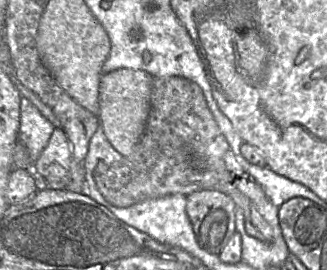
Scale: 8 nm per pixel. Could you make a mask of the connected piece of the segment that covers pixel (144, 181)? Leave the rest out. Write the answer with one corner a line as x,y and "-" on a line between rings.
179,76
154,77
149,115
132,154
111,165
99,163
94,178
103,197
121,208
168,195
188,196
200,190
219,191
242,208
247,233
269,243
273,239
271,226
254,203
234,186
235,177
226,168
224,154
229,150
198,84

